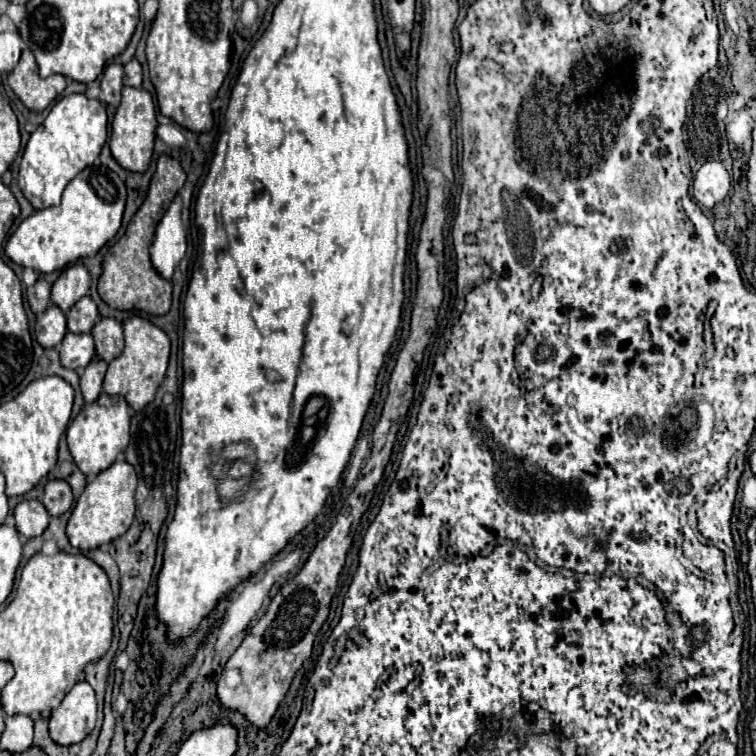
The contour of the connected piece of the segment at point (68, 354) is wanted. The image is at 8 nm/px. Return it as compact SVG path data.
M67 332L61 342L61 364L71 370L83 370L95 356L95 346L91 334Z

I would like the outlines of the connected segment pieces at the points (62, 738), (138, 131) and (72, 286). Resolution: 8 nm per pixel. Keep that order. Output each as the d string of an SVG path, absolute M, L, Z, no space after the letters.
M83 680L75 684L63 698L61 706L51 712L49 718L51 738L61 746L81 742L95 728L95 714L97 714L95 692L91 684Z
M123 88L123 98L121 104L117 106L113 124L111 124L111 154L115 160L131 172L143 172L149 166L151 154L153 154L153 140L155 140L155 128L157 128L157 118L155 118L155 104L151 94L145 88Z
M81 262L71 264L53 282L51 302L57 304L63 312L67 312L79 298L89 294L89 286L91 286L89 270Z

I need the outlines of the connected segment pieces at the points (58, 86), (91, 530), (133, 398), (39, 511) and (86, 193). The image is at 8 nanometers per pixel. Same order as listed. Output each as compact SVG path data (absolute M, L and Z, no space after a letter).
M27 48L21 52L21 60L9 74L7 82L29 110L45 110L67 86L67 80L61 74L41 78L35 56Z
M117 460L115 464L111 464L111 468L99 472L93 480L89 480L83 494L77 498L77 504L67 522L67 536L71 544L79 550L93 550L123 536L135 516L135 488L135 468L131 468L127 460Z
M141 316L127 318L123 322L123 330L125 330L125 350L121 352L121 356L109 362L103 392L111 396L119 394L129 402L133 410L141 410L153 400L159 384L163 382L169 362L169 338L161 328L157 328L155 324L151 324Z
M23 500L15 508L15 522L17 530L25 538L35 538L41 536L43 530L49 524L49 512L39 500Z
M89 166L67 184L59 206L35 210L17 226L5 242L5 254L15 264L29 266L41 274L61 270L79 258L95 256L121 228L125 198L125 182L113 170L107 166Z

